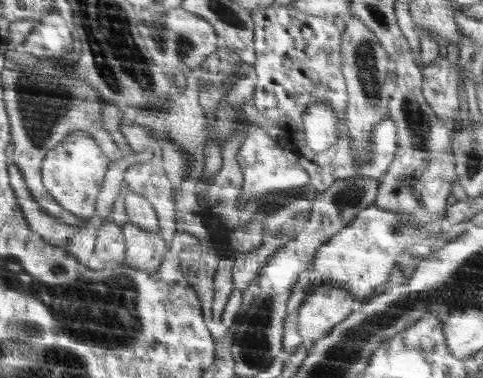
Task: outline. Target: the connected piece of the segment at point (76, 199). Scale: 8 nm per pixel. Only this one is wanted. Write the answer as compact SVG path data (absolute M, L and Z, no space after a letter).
M71 131L62 143L46 155L42 163L42 183L47 192L69 212L88 220L96 214L96 198L104 183L110 158L103 154L90 134Z

